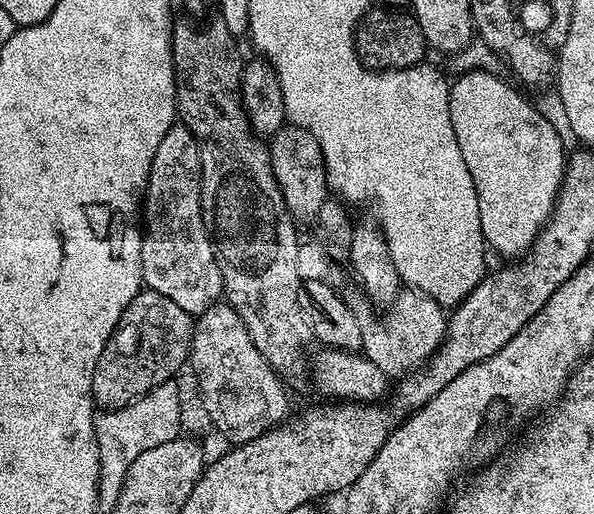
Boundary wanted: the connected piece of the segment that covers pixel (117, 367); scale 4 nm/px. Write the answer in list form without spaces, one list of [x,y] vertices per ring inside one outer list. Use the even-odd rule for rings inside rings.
[[[148,289],[138,291],[137,295],[128,305],[125,311],[119,317],[117,327],[113,331],[113,336],[107,341],[107,345],[103,349],[103,353],[99,353],[99,361],[95,365],[95,373],[93,374],[93,401],[101,411],[118,411],[127,405],[131,405],[136,399],[141,399],[149,391],[154,391],[155,384],[147,383],[149,379],[141,379],[137,377],[137,371],[125,369],[127,373],[121,373],[121,353],[133,349],[135,343],[135,317],[143,317],[143,313],[151,311],[151,309],[167,309],[167,329],[177,329],[181,327],[183,333],[171,333],[169,339],[169,359],[167,361],[167,369],[175,369],[180,372],[182,368],[190,362],[190,347],[193,339],[194,316],[188,311],[179,309],[179,305],[175,305],[175,301],[171,301],[171,297],[163,297],[163,293],[155,293]],[[131,331],[131,333],[129,333]]]

